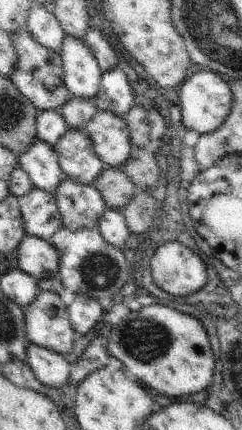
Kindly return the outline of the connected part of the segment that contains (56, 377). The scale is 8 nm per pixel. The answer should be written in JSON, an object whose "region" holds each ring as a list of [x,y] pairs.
{"region":[[[33,344],[27,348],[25,362],[43,387],[59,389],[72,374],[70,357]]]}

